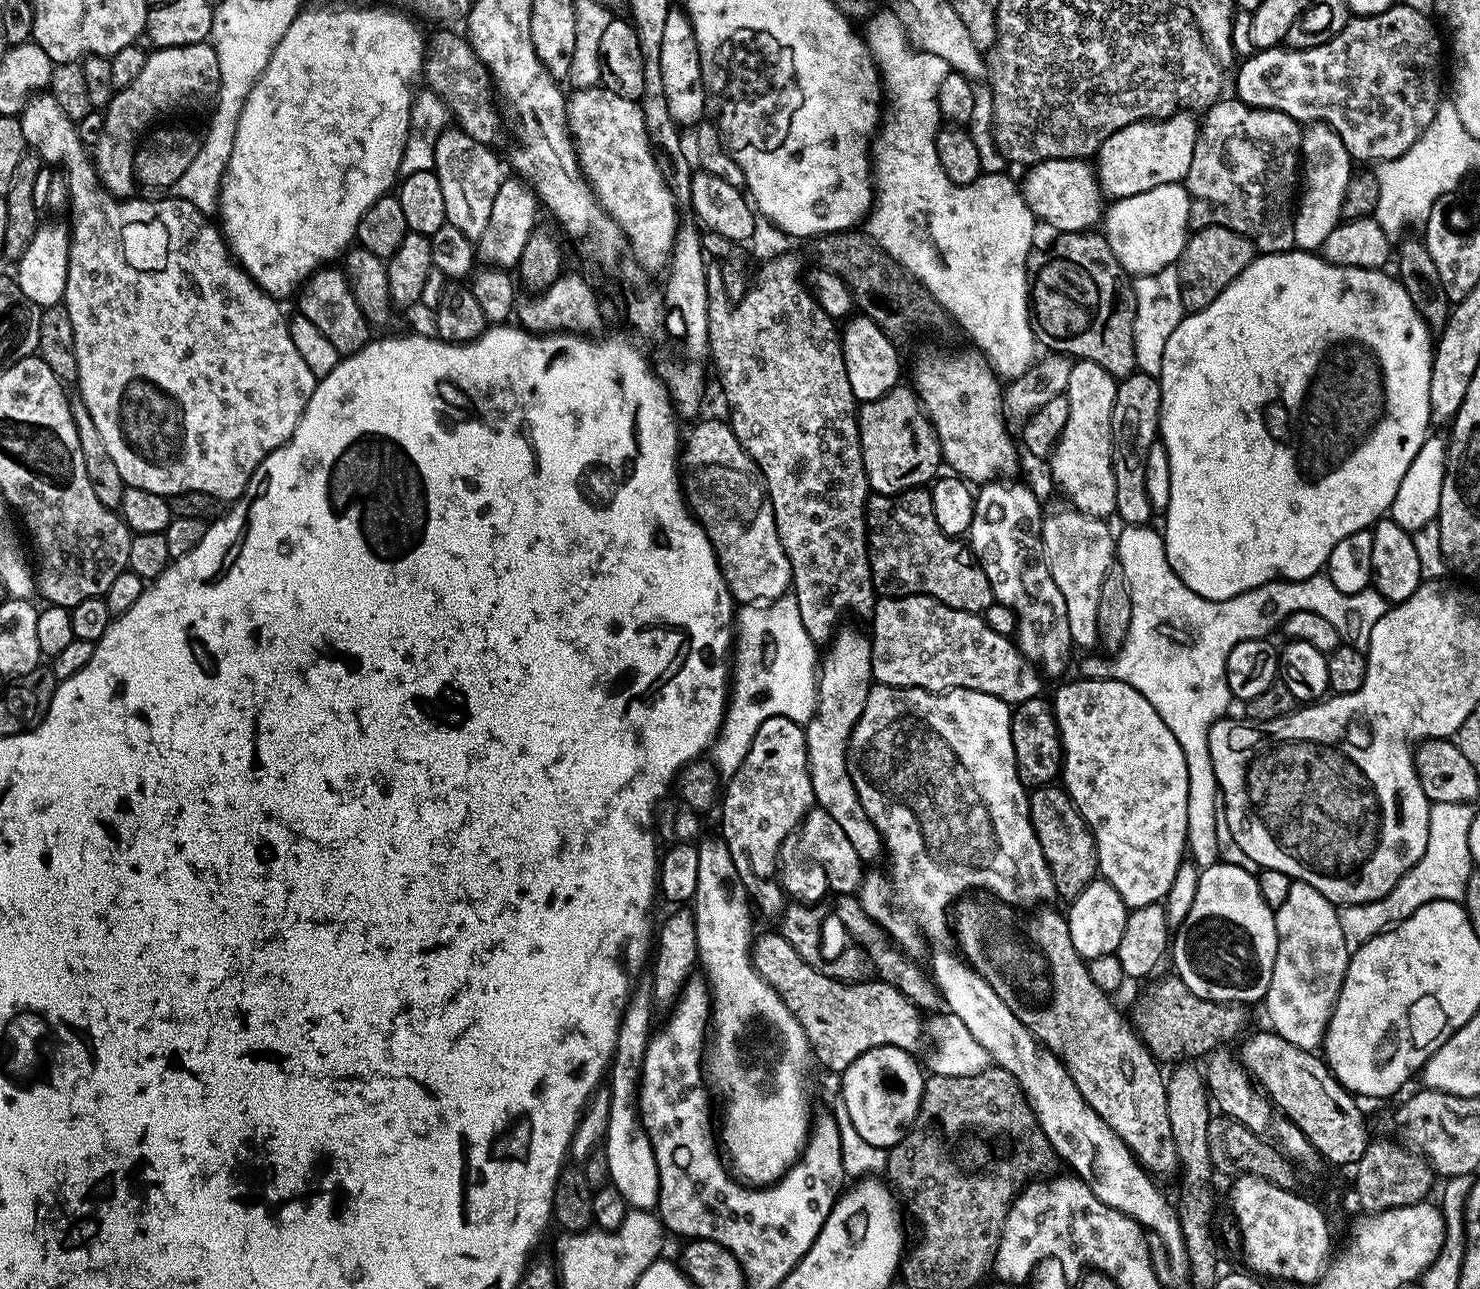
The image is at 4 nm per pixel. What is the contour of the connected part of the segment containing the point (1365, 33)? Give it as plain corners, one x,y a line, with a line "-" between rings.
1396,2
1385,12
1373,16
1356,16
1349,19
1338,35
1322,46
1289,48
1277,46
1253,51
1236,72
1235,95
1251,108
1269,108
1290,114
1297,122
1327,122
1345,138
1350,138
1348,152
1358,162
1358,146
1366,144
1364,134
1372,130
1396,130
1410,114
1416,116
1418,100
1424,98
1426,88
1442,92
1440,75
1444,72
1446,44
1440,41
1440,32
1428,21
1423,12
1409,8
1407,3

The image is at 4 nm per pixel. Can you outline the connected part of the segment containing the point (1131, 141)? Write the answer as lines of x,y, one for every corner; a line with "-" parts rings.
1181,110
1167,118
1139,120
1106,138
1099,152
1094,156
1096,176
1100,179
1100,188
1105,197
1112,200
1130,198
1134,194
1142,194
1146,190
1154,190
1154,186
1178,184
1187,177
1190,162
1194,158
1194,146
1198,135
1198,120
1191,111

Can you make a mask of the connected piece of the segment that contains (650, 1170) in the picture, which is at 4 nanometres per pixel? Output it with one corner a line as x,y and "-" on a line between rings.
647,991
638,992
628,1001
628,1009
624,1011
624,1018
620,1023
616,1052
612,1056
608,1080
612,1102
608,1135
604,1139
603,1147
609,1156
611,1187
617,1188
625,1202
633,1209
652,1210
658,1204
660,1175
658,1174
658,1162
654,1158
652,1143
643,1122
640,1120
638,1097
640,1095
642,1068
646,1058
646,1046
648,1045
648,1038
654,1030
654,1023
652,1024
654,1005
651,995

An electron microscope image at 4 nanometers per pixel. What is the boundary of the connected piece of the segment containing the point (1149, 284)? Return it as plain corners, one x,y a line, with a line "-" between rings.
1175,266
1163,268
1154,274
1135,277
1136,313
1134,314
1134,354
1136,367
1141,372
1159,377
1162,370
1162,354
1166,354
1166,342
1180,325
1186,313
1182,306
1182,294

